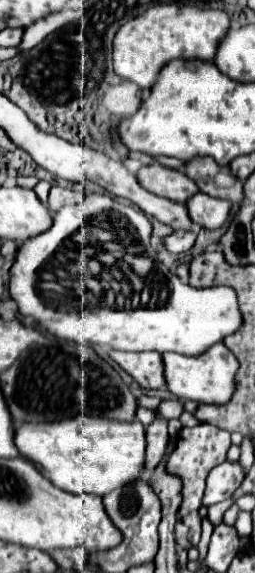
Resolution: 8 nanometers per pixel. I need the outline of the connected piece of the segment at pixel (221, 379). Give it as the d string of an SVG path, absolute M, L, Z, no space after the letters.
M216 343L208 347L200 357L186 357L176 353L164 353L164 379L170 393L178 395L180 399L192 399L198 403L226 403L234 393L234 377L238 371L238 359L232 351L226 349L224 343Z

